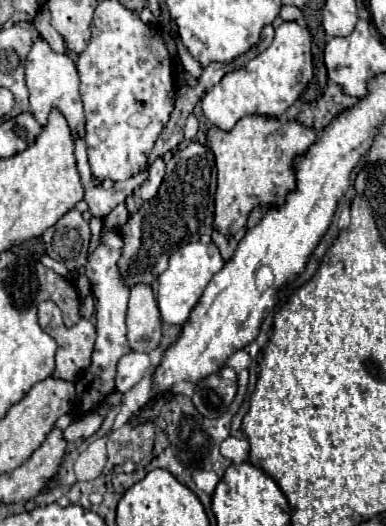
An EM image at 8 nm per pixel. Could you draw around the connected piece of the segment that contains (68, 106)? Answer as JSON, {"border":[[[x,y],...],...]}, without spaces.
{"border":[[[38,38],[32,44],[32,50],[26,58],[26,86],[28,86],[28,92],[30,92],[30,112],[34,114],[34,118],[42,126],[46,124],[50,110],[58,108],[64,114],[64,118],[68,120],[72,132],[82,130],[84,110],[82,110],[82,100],[78,96],[80,78],[78,78],[78,72],[76,72],[76,64],[72,62],[72,58],[68,54],[54,52],[44,38]]]}

